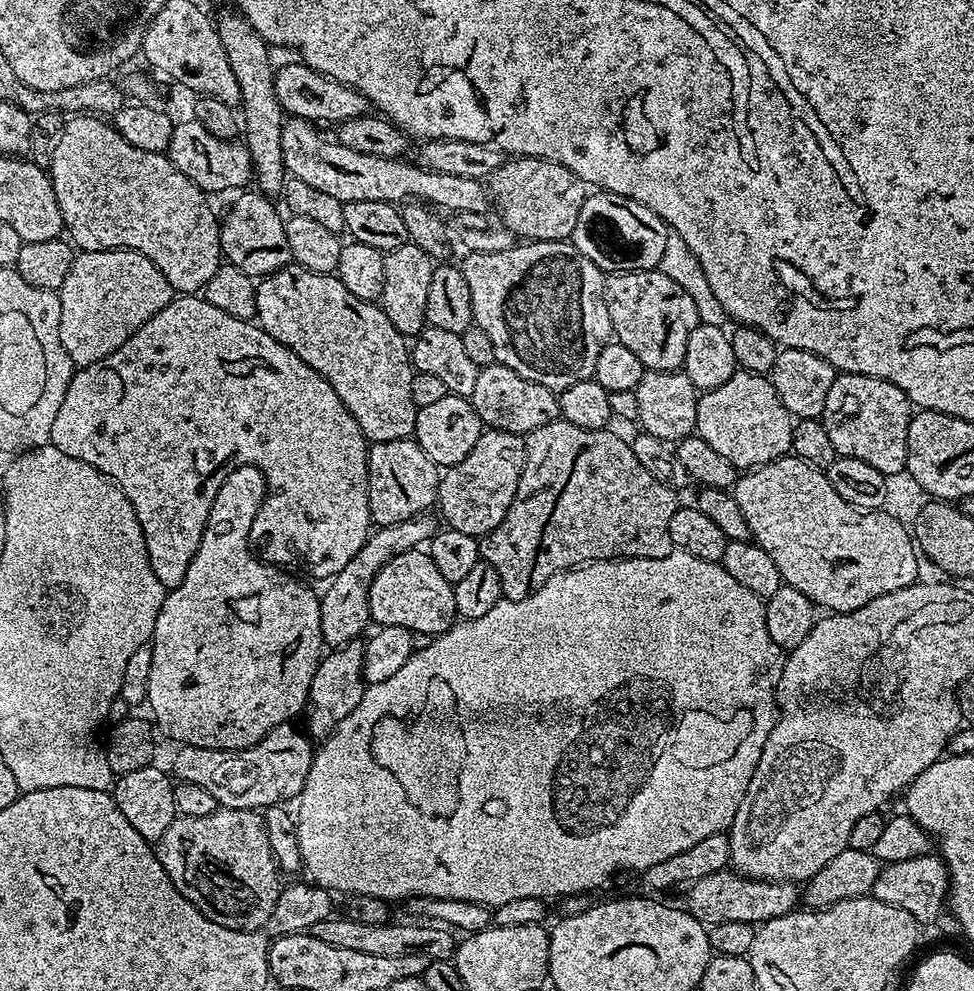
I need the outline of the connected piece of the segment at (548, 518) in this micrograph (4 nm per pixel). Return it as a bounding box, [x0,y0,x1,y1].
[480,419,678,600]

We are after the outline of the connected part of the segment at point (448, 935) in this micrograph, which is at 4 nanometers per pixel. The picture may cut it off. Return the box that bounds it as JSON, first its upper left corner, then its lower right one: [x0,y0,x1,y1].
[310,914,457,960]

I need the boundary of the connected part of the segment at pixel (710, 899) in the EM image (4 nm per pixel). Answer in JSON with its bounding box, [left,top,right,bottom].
[686,870,798,926]

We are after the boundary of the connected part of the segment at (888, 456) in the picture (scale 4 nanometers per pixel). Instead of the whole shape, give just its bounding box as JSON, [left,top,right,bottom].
[822,371,914,478]

